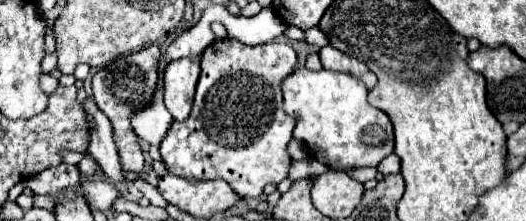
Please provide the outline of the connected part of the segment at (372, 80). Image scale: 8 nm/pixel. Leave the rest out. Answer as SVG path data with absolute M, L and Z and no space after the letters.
M323 46L319 50L319 56L321 56L323 68L327 68L327 70L337 70L337 72L353 74L353 76L361 78L369 90L377 84L377 76L363 62L359 62L357 58L351 58L347 54L343 54L343 52L339 52L333 46Z

